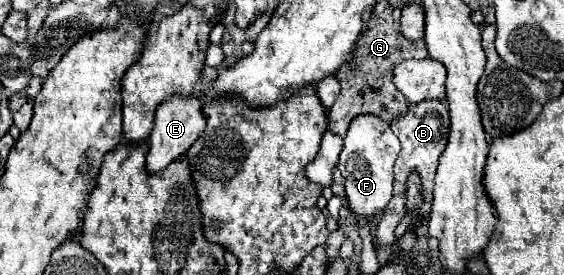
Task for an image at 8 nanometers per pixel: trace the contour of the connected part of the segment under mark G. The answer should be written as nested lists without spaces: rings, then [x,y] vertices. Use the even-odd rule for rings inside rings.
[[[385,22],[385,24],[371,24],[357,40],[357,48],[355,54],[351,56],[351,60],[347,60],[347,64],[343,64],[337,72],[337,80],[341,84],[341,92],[335,100],[335,104],[329,110],[329,128],[333,134],[337,136],[345,136],[349,122],[359,116],[359,114],[377,114],[381,116],[385,122],[393,122],[397,116],[401,116],[403,112],[407,112],[409,102],[405,100],[405,96],[393,86],[393,68],[395,64],[409,60],[409,58],[427,58],[427,48],[423,40],[417,42],[409,42],[407,38],[403,38],[403,34],[399,32],[397,24]]]

